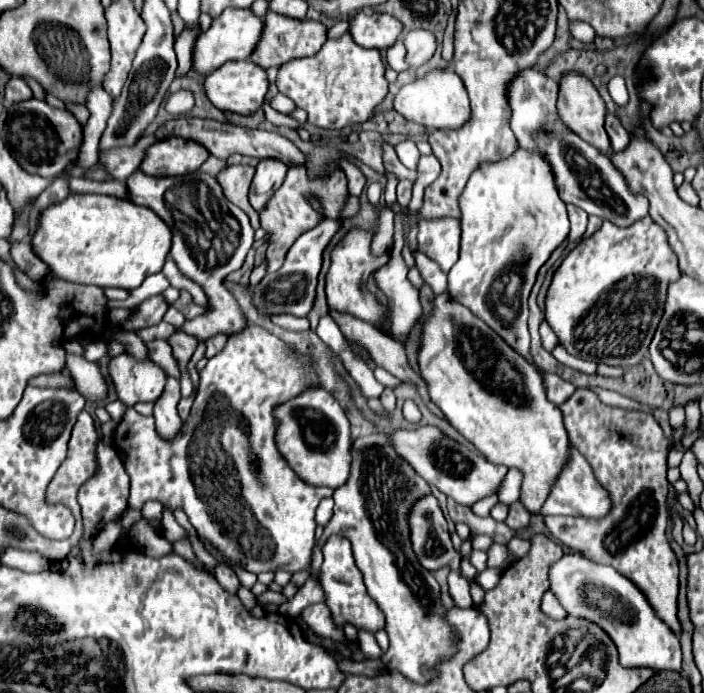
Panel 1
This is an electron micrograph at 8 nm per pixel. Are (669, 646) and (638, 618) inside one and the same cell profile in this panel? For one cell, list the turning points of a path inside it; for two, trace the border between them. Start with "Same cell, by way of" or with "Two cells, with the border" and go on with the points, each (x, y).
Same cell, by way of (655, 631)

